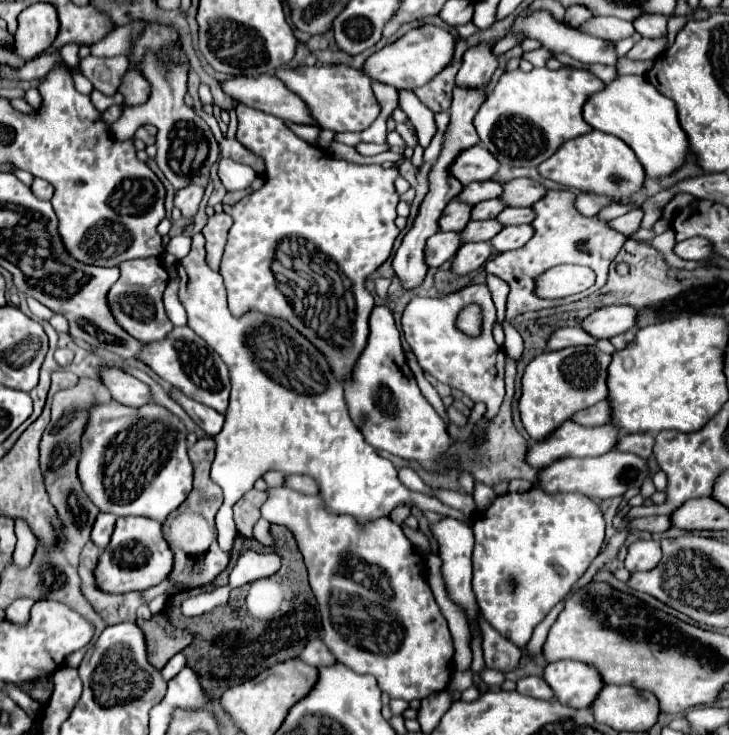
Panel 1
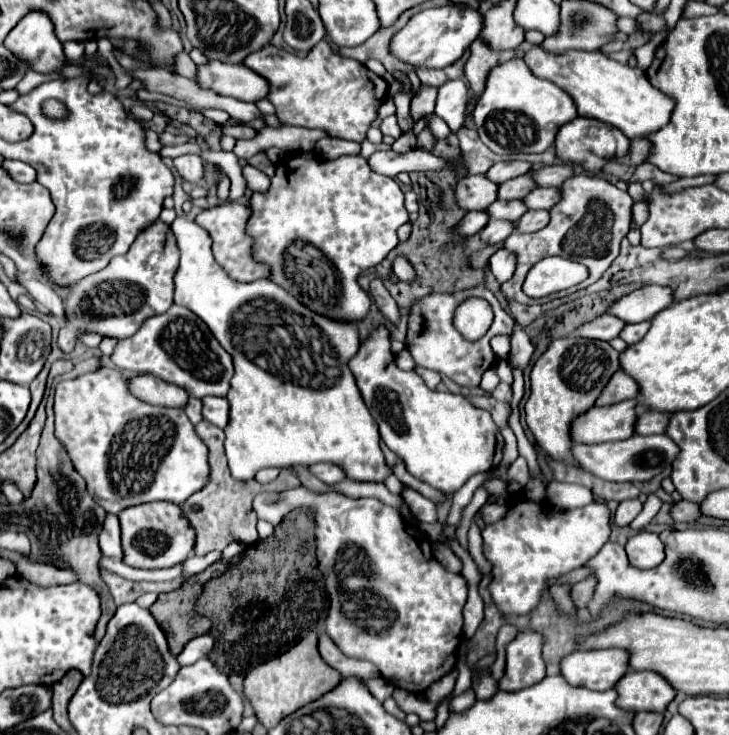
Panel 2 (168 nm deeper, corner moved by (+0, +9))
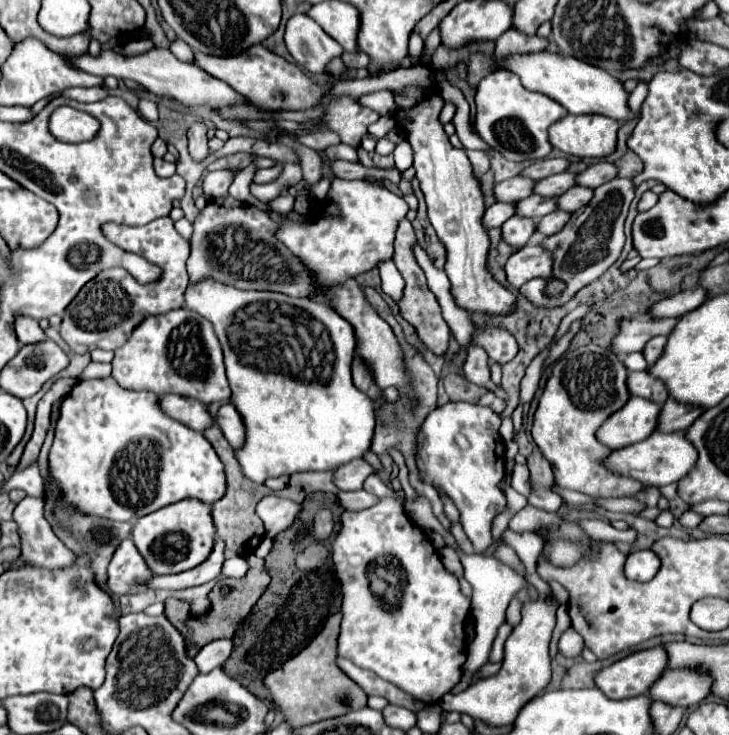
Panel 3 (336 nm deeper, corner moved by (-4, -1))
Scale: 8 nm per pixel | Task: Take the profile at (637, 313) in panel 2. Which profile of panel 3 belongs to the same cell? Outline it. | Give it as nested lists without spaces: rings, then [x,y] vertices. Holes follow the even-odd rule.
[[[703,287],[681,291],[673,297],[667,297],[651,307],[653,317],[681,317],[693,309],[697,309],[707,299],[707,291]]]

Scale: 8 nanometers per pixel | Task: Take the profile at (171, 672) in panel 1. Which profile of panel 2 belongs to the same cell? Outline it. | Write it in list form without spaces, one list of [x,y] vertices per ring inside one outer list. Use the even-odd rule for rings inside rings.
[[[209,635],[195,637],[195,639],[191,639],[191,641],[185,645],[185,649],[177,655],[177,661],[179,661],[181,665],[191,665],[191,663],[195,663],[197,659],[207,657],[211,649],[213,649],[213,637],[209,637]]]

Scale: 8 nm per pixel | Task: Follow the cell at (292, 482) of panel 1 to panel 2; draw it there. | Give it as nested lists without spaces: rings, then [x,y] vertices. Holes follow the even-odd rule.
[[[317,463],[317,465],[311,467],[311,473],[327,485],[337,485],[339,481],[345,479],[343,471],[337,465],[331,465],[331,463]]]

